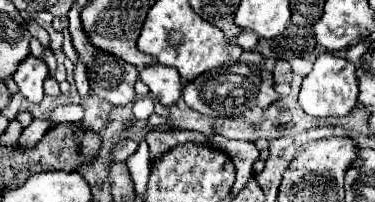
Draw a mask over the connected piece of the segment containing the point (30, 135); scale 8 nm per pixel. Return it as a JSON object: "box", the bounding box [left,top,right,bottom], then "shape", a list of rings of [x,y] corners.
{"box":[18,119,49,148],"shape":[[[34,119],[31,124],[24,129],[18,140],[18,145],[22,148],[29,148],[36,145],[47,132],[49,125],[46,121]]]}

